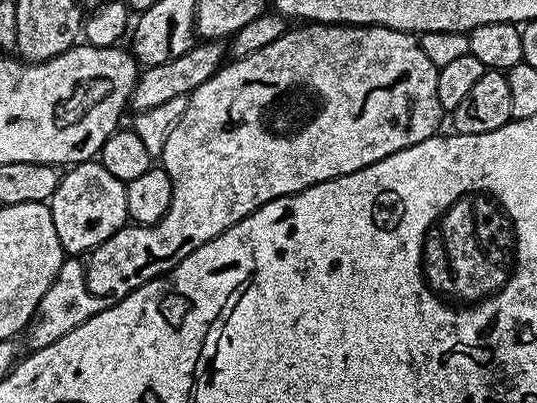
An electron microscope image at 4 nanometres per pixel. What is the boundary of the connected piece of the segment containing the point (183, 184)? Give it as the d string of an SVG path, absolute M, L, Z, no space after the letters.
M308 23L300 25L297 31L285 30L278 41L270 41L270 45L265 45L263 49L258 49L241 59L232 59L225 62L215 73L198 89L194 89L188 96L186 113L170 129L170 137L166 137L164 154L162 156L162 166L166 174L170 177L172 186L172 200L170 209L156 223L149 227L139 225L125 225L118 233L114 233L102 245L98 245L90 252L75 257L65 258L63 265L58 269L50 289L42 297L42 301L36 306L36 313L32 316L31 323L26 328L26 336L32 344L32 351L46 349L46 345L54 345L70 329L78 329L90 317L118 305L133 291L142 285L146 285L150 280L157 279L159 275L164 275L167 271L173 271L180 262L194 249L206 245L206 241L214 241L214 237L221 235L226 229L230 229L238 221L245 219L250 213L254 213L262 205L274 201L278 197L286 197L298 193L302 189L310 189L322 181L330 181L334 177L342 177L350 173L358 173L358 169L366 169L410 145L418 145L422 141L432 138L441 130L440 102L438 101L438 68L426 53L422 53L420 40L411 31L399 31L398 29L386 29L385 27L350 27L342 23Z

